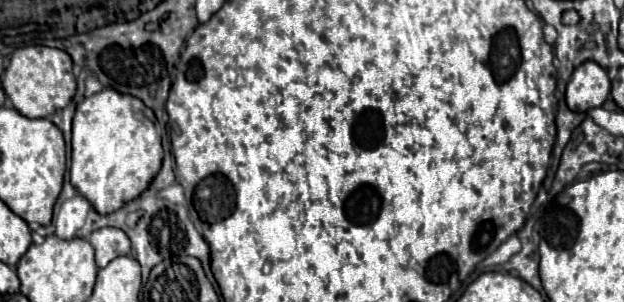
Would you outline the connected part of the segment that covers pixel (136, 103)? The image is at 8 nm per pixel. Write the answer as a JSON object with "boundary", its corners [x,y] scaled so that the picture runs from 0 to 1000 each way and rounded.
{"boundary":[[[165,295],[136,321],[120,361],[111,560],[114,606],[127,639],[143,652],[155,705],[181,705],[181,692],[194,692],[207,652],[220,652],[226,626],[236,626],[245,573],[258,560],[258,427],[236,394],[229,368],[232,348],[226,328],[184,295]]]}

